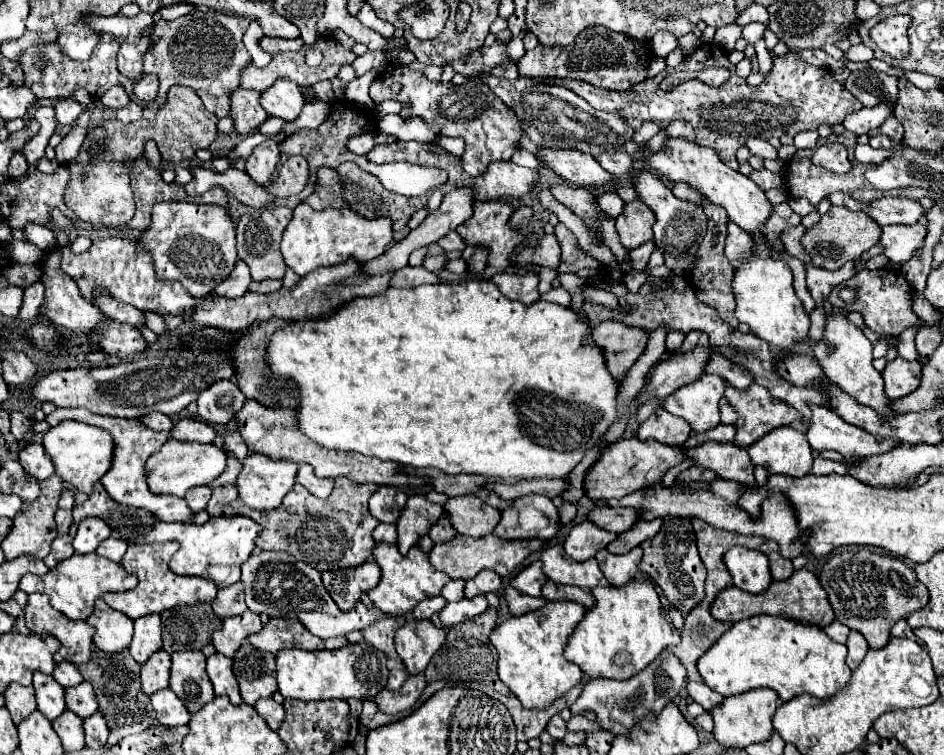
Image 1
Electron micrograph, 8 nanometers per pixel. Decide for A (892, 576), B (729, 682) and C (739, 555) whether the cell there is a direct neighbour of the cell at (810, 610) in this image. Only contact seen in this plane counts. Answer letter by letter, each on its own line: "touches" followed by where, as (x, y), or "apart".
A: touches (827, 596)
B: touches (779, 617)
C: touches (752, 593)

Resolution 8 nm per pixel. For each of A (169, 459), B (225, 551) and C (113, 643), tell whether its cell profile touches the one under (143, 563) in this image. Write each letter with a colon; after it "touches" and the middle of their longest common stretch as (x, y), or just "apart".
A: apart
B: touches (171, 558)
C: touches (116, 609)

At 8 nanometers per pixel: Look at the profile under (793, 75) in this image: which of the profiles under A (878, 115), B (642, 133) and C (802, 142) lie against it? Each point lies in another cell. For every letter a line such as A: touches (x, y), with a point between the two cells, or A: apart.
A: touches (851, 112)
B: touches (650, 122)
C: touches (805, 130)

